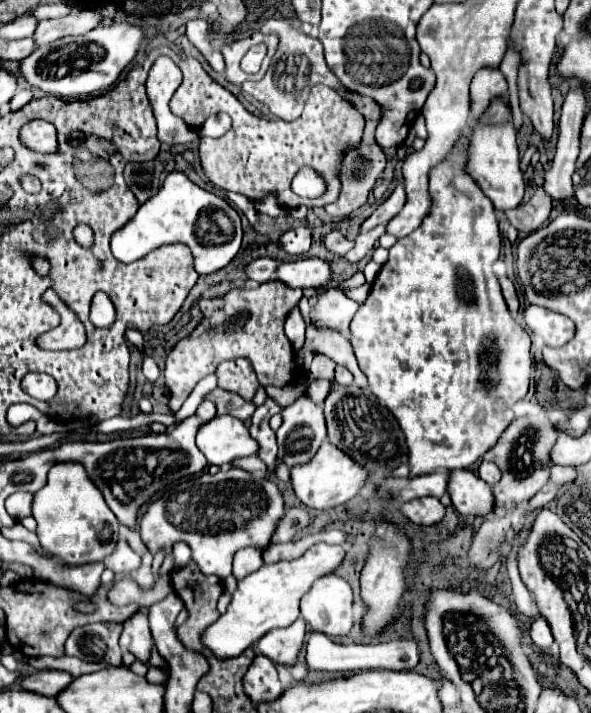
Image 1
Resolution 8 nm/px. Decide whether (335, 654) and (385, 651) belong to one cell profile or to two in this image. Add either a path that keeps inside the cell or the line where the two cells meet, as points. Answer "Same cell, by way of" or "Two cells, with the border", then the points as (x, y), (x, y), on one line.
Same cell, by way of (360, 653)

